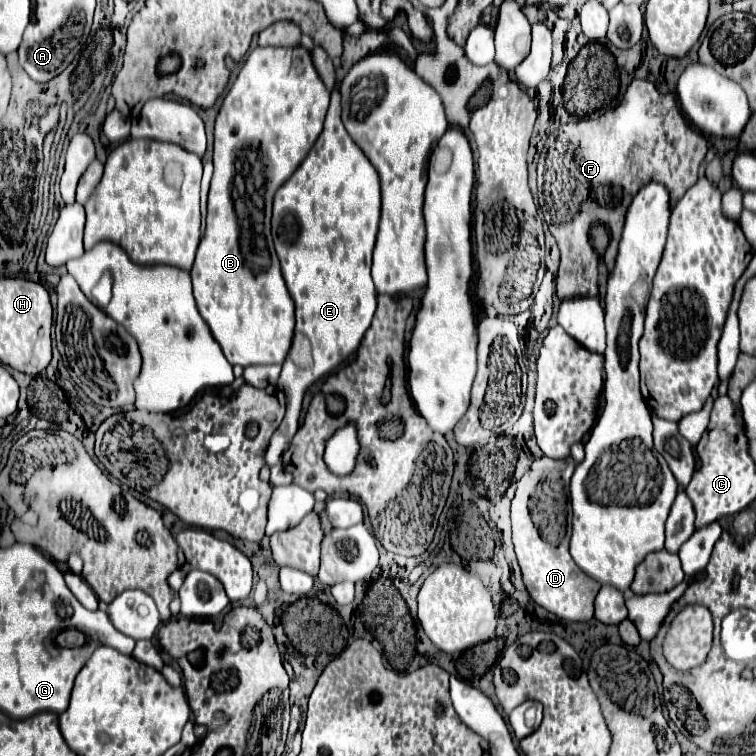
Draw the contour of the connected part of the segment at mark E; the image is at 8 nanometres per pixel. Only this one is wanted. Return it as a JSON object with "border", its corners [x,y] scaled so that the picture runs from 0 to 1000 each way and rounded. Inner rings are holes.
{"border":[[[440,118],[438,120],[438,139],[435,139],[435,147],[433,147],[433,155],[430,155],[430,168],[422,179],[422,184],[417,187],[417,192],[411,194],[409,205],[401,210],[401,216],[396,218],[396,224],[382,234],[382,239],[377,245],[369,247],[369,253],[364,255],[364,266],[361,266],[361,319],[364,319],[364,332],[369,337],[369,345],[372,345],[372,358],[374,358],[374,369],[380,374],[380,382],[390,398],[390,419],[393,419],[393,430],[390,430],[390,438],[401,440],[409,451],[411,451],[411,464],[414,464],[414,483],[411,485],[382,485],[382,475],[380,480],[374,480],[374,488],[372,488],[372,496],[369,496],[369,515],[377,520],[380,525],[380,549],[372,560],[372,565],[361,573],[358,583],[356,583],[356,591],[353,591],[353,599],[351,599],[351,607],[353,607],[353,615],[366,615],[372,612],[372,602],[374,597],[382,591],[393,565],[396,565],[396,546],[398,546],[398,530],[401,530],[401,522],[403,517],[425,499],[435,496],[438,491],[443,491],[467,464],[472,464],[483,438],[488,435],[491,430],[491,419],[496,414],[496,406],[499,406],[499,385],[496,385],[496,377],[491,372],[491,335],[496,327],[496,313],[499,313],[499,300],[501,300],[501,282],[504,282],[504,255],[501,255],[501,231],[496,226],[496,221],[491,218],[491,213],[483,208],[483,202],[467,189],[467,184],[462,181],[462,176],[456,173],[454,168],[454,160],[451,160],[451,123],[448,118]]]}

